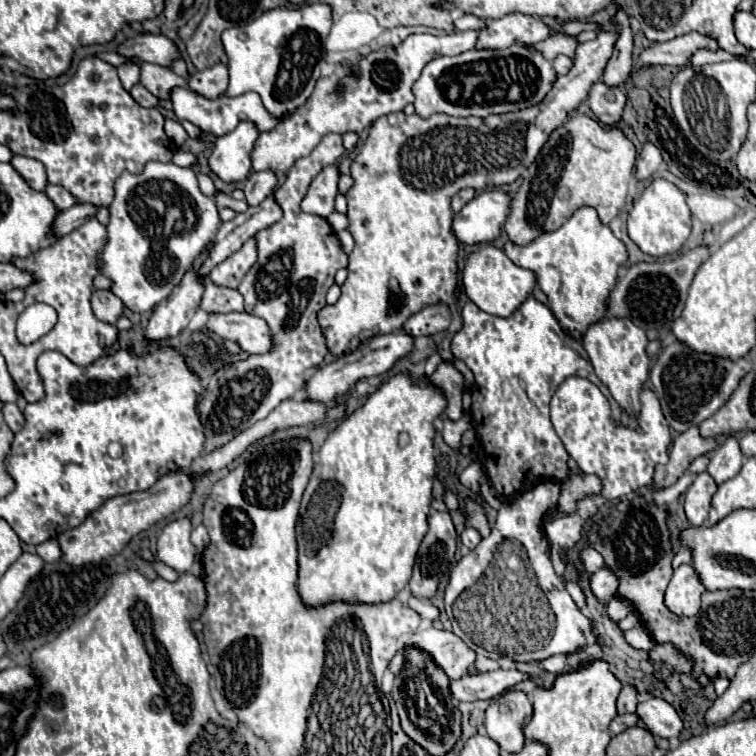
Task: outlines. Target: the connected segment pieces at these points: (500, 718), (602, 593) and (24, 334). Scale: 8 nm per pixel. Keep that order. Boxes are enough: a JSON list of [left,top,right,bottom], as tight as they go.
[[485,691,533,753],[591,567,619,603],[17,303,57,345]]

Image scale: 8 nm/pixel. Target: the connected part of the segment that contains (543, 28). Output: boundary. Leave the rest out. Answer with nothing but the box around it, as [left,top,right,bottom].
[477,13,551,49]

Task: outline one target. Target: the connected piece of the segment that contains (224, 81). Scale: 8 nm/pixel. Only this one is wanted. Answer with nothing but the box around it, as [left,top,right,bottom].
[189,61,229,99]

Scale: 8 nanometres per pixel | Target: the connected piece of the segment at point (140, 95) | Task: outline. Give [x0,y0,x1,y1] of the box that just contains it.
[129,83,159,107]

